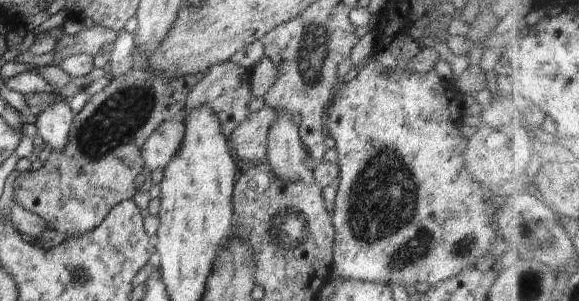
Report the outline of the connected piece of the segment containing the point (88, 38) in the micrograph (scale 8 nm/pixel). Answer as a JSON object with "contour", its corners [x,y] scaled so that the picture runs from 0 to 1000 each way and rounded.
{"contour":[[[162,83],[159,93],[149,90],[133,113],[112,116],[98,136],[97,159],[93,159],[93,196],[86,213],[100,213],[104,199],[123,183],[147,176],[162,189],[171,173],[193,173],[204,113],[200,100]]]}

